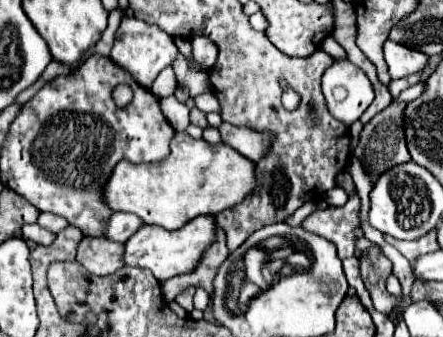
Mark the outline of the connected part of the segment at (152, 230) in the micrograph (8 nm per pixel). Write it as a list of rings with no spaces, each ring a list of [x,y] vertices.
[[[196,216],[188,224],[184,224],[178,230],[164,230],[160,226],[142,226],[134,236],[126,242],[126,254],[124,262],[128,266],[140,266],[152,270],[158,282],[164,282],[168,278],[190,274],[198,264],[208,246],[212,246],[216,240],[216,222],[214,216]]]

